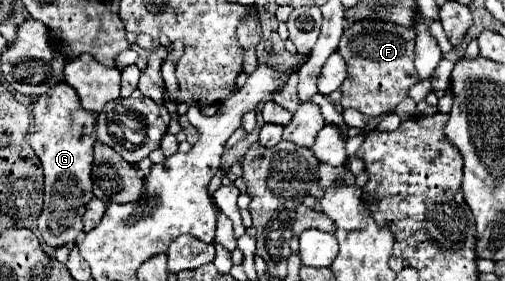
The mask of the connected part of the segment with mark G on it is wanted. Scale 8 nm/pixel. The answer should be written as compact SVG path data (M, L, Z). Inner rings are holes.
M57 83L51 91L39 95L39 99L35 101L33 107L33 133L29 135L29 143L33 147L33 151L37 153L37 157L41 159L43 171L45 171L45 203L43 203L43 211L37 219L37 231L39 237L51 247L63 247L63 245L71 245L75 243L75 239L83 233L83 211L87 207L87 203L93 199L91 195L91 165L93 165L93 151L91 147L95 145L93 139L93 129L95 129L95 117L89 111L83 111L83 107L79 107L79 97L75 95L75 89L69 87L67 83Z

